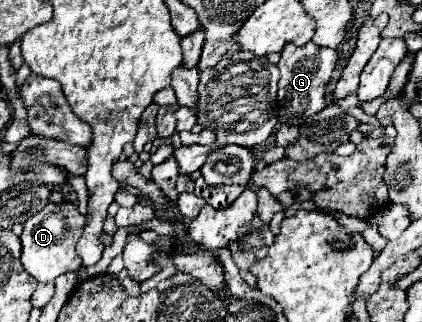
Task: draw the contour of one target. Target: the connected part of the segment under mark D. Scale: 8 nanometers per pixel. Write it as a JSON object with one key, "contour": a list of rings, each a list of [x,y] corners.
{"contour":[[[47,204],[43,210],[39,210],[35,216],[31,216],[21,234],[21,264],[27,274],[31,274],[39,282],[53,282],[59,274],[67,270],[77,270],[81,266],[81,258],[75,254],[75,244],[81,236],[85,220],[83,214],[73,204]]]}

